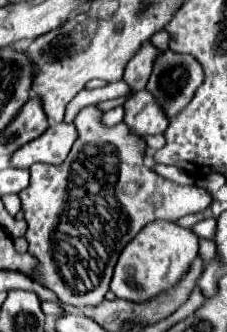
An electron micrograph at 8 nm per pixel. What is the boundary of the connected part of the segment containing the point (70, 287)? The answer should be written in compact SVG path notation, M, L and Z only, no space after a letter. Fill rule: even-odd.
M85 107L81 109L81 113L75 117L75 127L77 127L77 141L73 143L73 149L71 153L67 155L67 159L61 163L61 165L33 165L31 167L31 185L25 187L21 193L19 193L19 199L21 199L21 207L23 207L23 215L25 215L25 221L27 221L27 233L25 233L25 239L29 243L29 253L37 259L37 265L33 269L33 279L45 287L49 287L63 303L69 303L69 305L75 305L75 307L97 307L101 305L101 301L105 301L105 293L109 291L109 281L111 281L111 275L113 275L113 267L117 263L117 257L121 253L121 249L149 223L149 221L155 221L155 219L165 219L165 221L177 221L181 219L183 215L189 215L189 213L199 213L203 209L207 209L211 205L211 195L196 185L182 186L157 175L155 171L151 171L143 161L145 161L145 153L141 153L141 141L137 141L137 137L133 137L133 133L129 133L129 127L125 123L119 123L115 127L105 127L99 123L99 117L101 117L101 111L95 109L95 107ZM127 181L139 181L141 189L137 195L125 195L121 191L121 187L127 183Z

